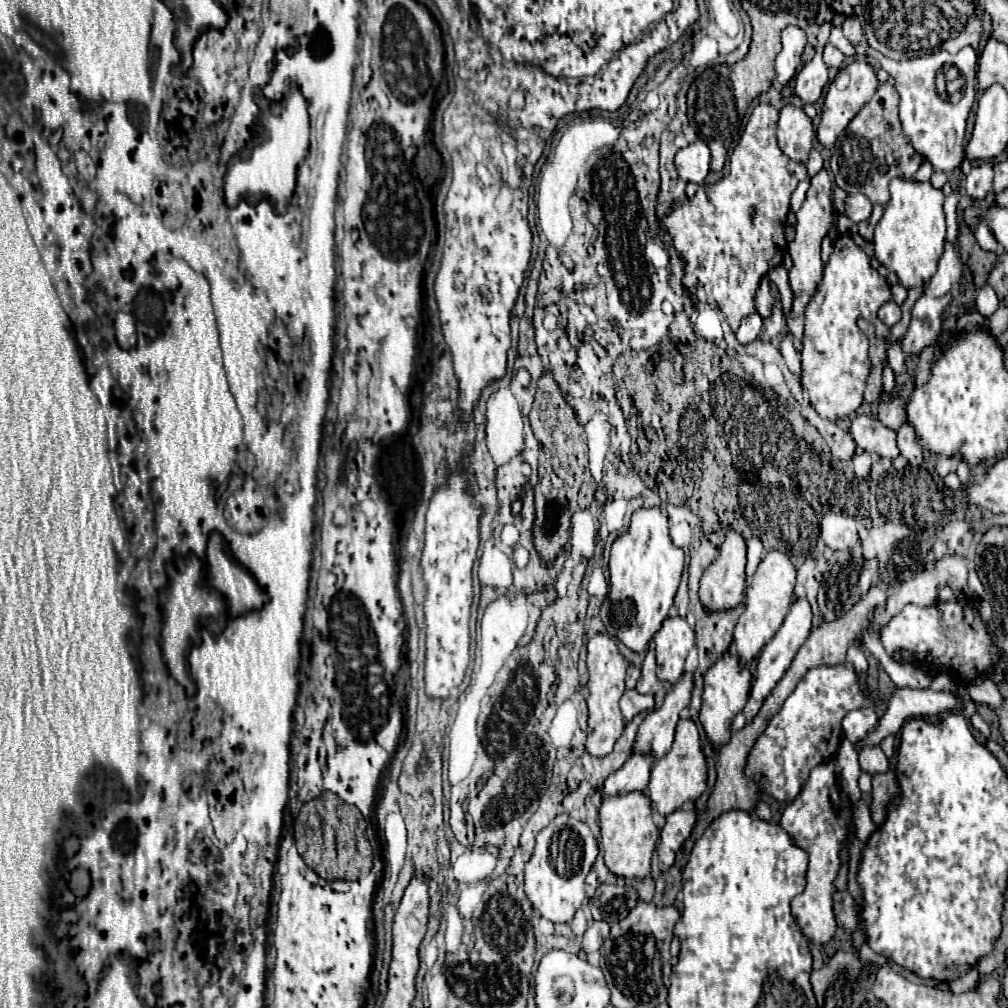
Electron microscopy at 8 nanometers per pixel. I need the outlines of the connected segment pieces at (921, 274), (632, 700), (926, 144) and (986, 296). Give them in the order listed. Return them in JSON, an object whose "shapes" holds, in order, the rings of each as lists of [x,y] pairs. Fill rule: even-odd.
{"shapes":[[[[904,177],[890,181],[890,201],[874,231],[874,251],[876,259],[892,269],[906,289],[924,285],[936,273],[946,243],[946,217],[942,205],[942,189],[934,189],[930,183]]],[[[628,689],[628,691],[624,691],[624,695],[620,699],[620,709],[622,709],[624,721],[632,721],[636,715],[654,709],[654,695],[652,693],[642,695],[636,689]]],[[[964,47],[960,53],[952,55],[948,51],[938,51],[934,55],[926,57],[916,57],[916,59],[904,59],[904,61],[890,61],[882,55],[876,53],[876,61],[882,63],[882,69],[888,71],[888,75],[896,81],[896,91],[900,93],[900,121],[902,129],[906,133],[906,139],[912,143],[912,147],[922,153],[926,161],[934,165],[934,171],[954,171],[962,159],[962,143],[964,143],[964,131],[966,131],[966,121],[970,115],[970,107],[974,103],[974,75],[976,75],[976,61],[978,55],[972,47]],[[944,65],[956,65],[966,79],[964,93],[960,101],[950,103],[938,97],[936,93],[936,73]]],[[[984,285],[978,291],[976,307],[978,307],[978,313],[982,317],[992,317],[992,313],[998,309],[998,299],[996,299],[996,293],[994,293],[994,289],[990,285]]]]}

